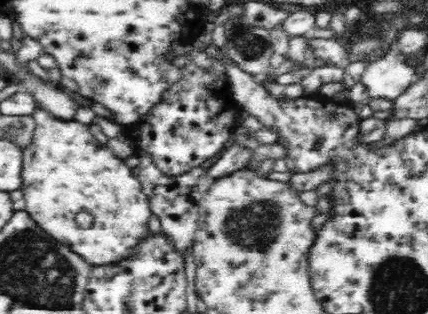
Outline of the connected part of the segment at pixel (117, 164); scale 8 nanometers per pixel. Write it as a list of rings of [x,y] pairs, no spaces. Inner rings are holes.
[[[37,103],[32,110],[36,128],[32,140],[27,145],[28,157],[23,160],[22,192],[26,200],[26,210],[33,220],[59,244],[67,246],[71,252],[79,254],[91,266],[117,264],[121,260],[131,260],[137,254],[139,244],[149,236],[151,203],[143,194],[142,184],[121,158],[117,158],[109,148],[95,142],[89,132],[89,125],[78,121],[63,121],[43,110]],[[89,212],[95,218],[91,228],[81,228],[77,224],[77,214]]]

